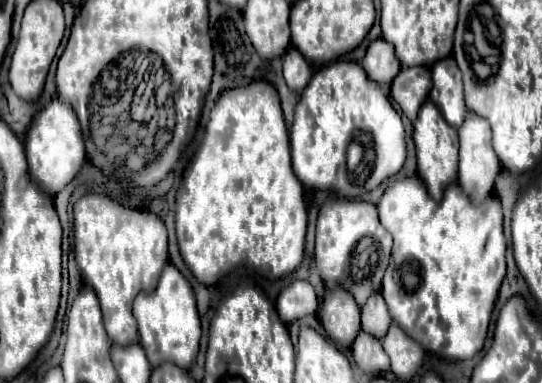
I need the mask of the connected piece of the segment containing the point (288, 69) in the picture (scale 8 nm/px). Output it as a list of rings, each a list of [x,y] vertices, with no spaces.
[[[289,47],[287,55],[283,55],[283,75],[287,87],[295,93],[301,93],[311,81],[311,65],[303,59],[303,55],[299,55],[299,51],[295,51],[295,47]]]

